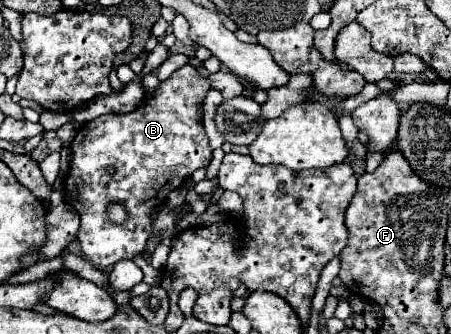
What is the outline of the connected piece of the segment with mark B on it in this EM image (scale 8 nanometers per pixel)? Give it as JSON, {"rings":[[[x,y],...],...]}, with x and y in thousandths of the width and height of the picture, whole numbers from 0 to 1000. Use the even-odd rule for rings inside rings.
{"rings":[[[421,192],[404,198],[386,228],[359,246],[346,275],[319,293],[319,311],[284,341],[231,341],[195,371],[186,371],[169,413],[155,431],[160,491],[155,515],[142,539],[142,605],[155,611],[177,641],[177,689],[173,725],[191,760],[191,772],[222,802],[253,796],[266,778],[293,778],[315,760],[337,701],[337,641],[368,611],[373,581],[399,563],[439,503],[457,503],[470,479],[470,443],[461,431],[461,407],[448,371],[448,311],[466,269],[466,240],[443,228],[435,204]],[[239,497],[253,497],[257,515],[239,521]],[[271,611],[284,635],[279,665],[253,671],[239,653],[239,617]]]}

